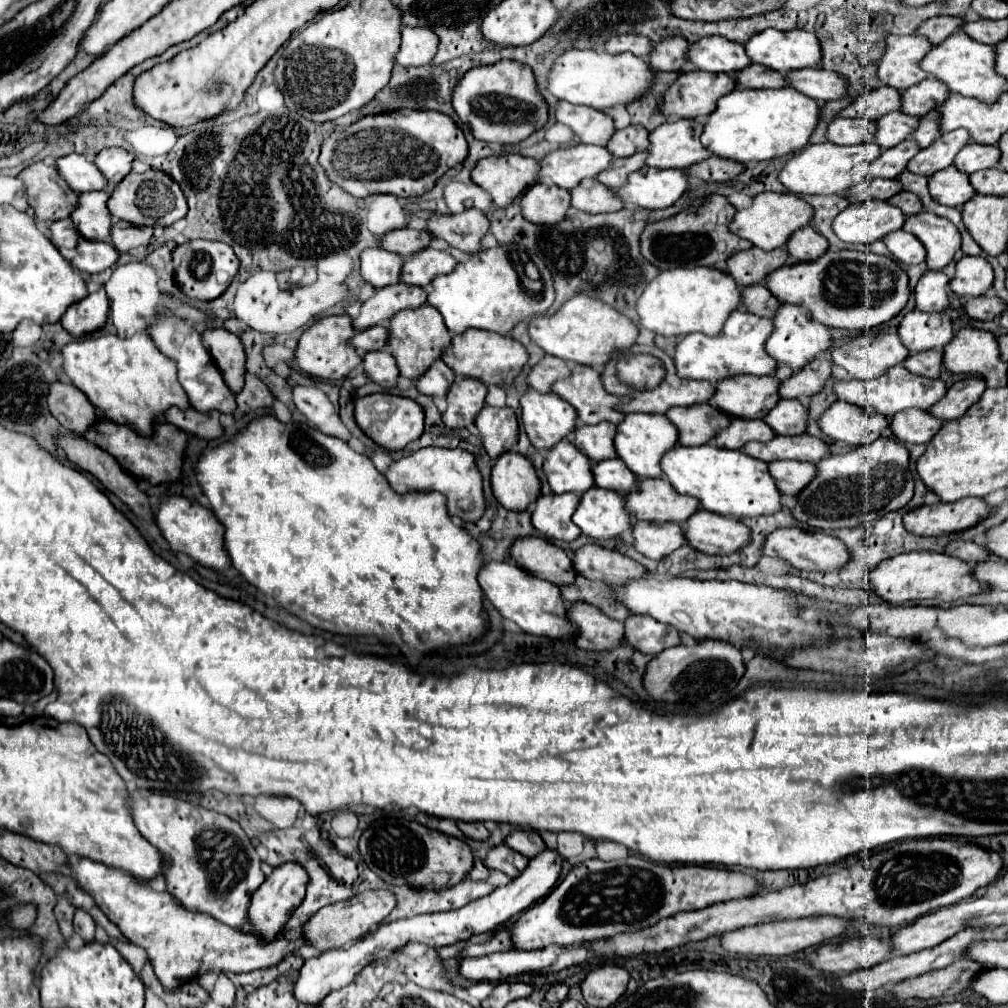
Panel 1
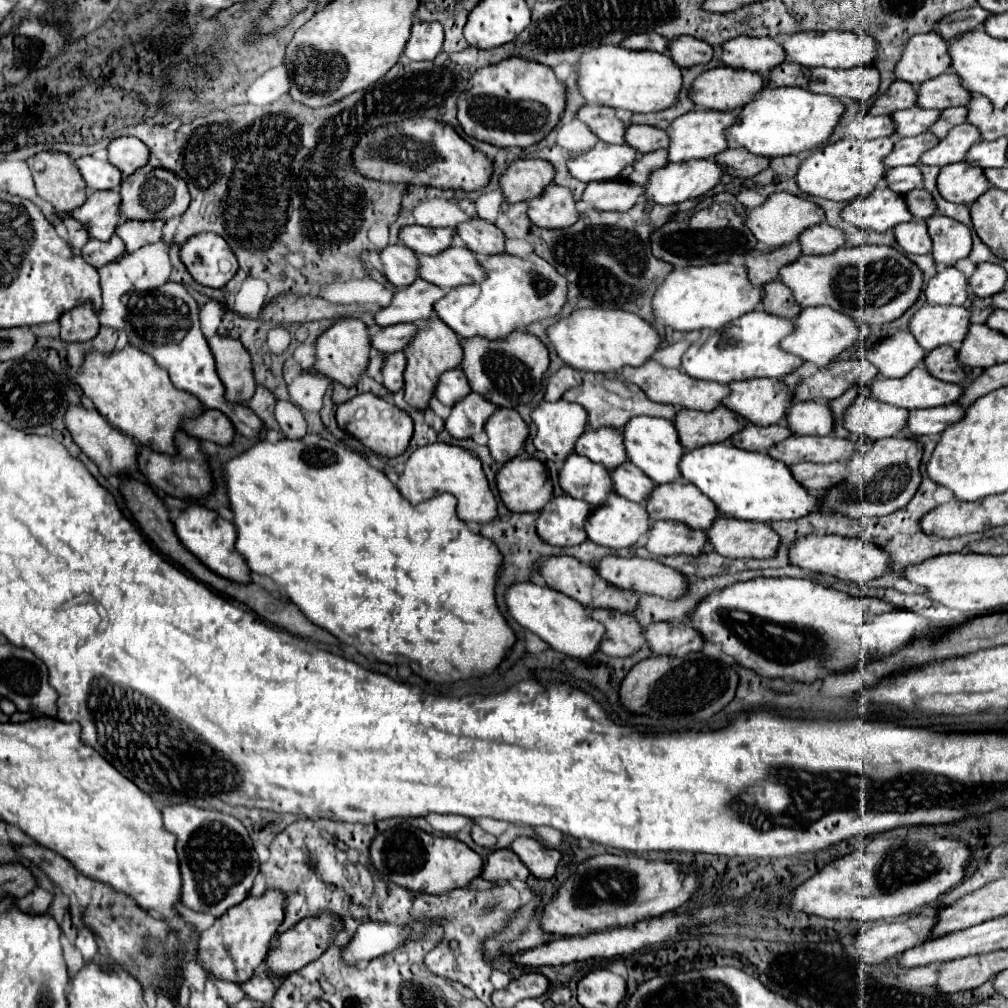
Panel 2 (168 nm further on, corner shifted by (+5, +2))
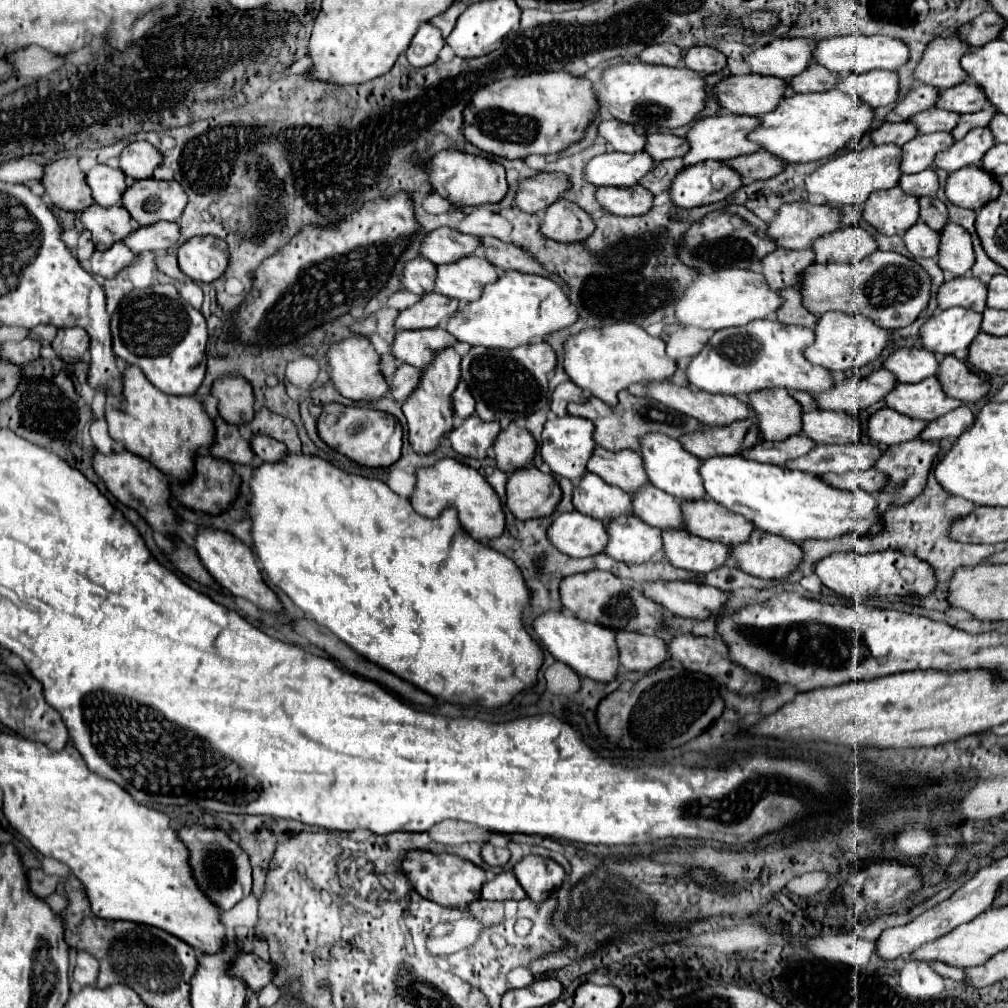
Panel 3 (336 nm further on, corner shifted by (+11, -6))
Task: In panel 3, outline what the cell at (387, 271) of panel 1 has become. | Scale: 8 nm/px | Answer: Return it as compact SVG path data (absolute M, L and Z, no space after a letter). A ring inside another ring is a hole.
M418 256L410 262L406 262L406 266L402 270L402 286L408 292L422 296L422 294L434 290L434 274L436 274L436 266Z

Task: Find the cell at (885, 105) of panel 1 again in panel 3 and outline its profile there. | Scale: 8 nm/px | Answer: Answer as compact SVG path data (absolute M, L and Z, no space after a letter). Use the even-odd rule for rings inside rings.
M920 84L916 88L912 88L886 116L888 122L904 122L908 120L912 114L916 112L922 112L922 110L928 110L934 106L934 102L938 100L938 88L932 88L932 86L926 86L926 84Z

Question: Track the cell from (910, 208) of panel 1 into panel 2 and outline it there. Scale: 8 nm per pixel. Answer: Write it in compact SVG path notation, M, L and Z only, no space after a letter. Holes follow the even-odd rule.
M916 188L916 190L908 192L904 198L906 198L906 204L908 204L908 210L912 212L912 216L916 220L928 220L930 216L936 214L936 202L934 202L934 198L928 190Z

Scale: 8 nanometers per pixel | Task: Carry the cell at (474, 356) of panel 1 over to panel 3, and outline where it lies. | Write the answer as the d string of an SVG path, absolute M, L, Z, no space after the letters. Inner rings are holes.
M548 342L524 344L524 346L518 346L512 350L474 346L462 358L462 380L468 384L474 400L476 400L476 414L482 420L498 420L502 426L506 426L512 420L516 420L520 416L526 418L526 416L534 414L536 410L540 410L542 406L548 404L548 378L546 378L546 374L550 370L554 370L554 366L556 366L556 354Z

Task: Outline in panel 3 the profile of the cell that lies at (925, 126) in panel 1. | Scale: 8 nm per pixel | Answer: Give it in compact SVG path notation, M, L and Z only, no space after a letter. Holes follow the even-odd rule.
M990 106L986 110L980 110L980 112L974 112L974 114L962 114L958 124L956 124L956 128L950 134L954 136L954 140L962 140L970 130L986 126L994 114L996 114L994 106Z

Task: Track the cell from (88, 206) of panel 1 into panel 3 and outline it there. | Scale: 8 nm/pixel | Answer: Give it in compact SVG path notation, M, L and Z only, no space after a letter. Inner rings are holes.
M92 204L80 214L80 222L92 234L92 242L96 250L106 250L114 242L120 242L132 232L130 214L122 204L114 204L110 208Z

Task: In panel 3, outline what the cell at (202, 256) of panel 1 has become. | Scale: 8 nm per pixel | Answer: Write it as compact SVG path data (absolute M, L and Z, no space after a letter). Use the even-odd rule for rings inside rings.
M194 236L180 246L178 266L194 282L214 282L228 266L228 246L214 236Z

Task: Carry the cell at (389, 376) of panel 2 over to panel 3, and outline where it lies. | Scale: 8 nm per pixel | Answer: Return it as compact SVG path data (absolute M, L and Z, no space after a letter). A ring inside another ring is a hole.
M400 364L394 372L394 376L388 380L392 398L396 402L404 402L410 396L410 392L418 386L418 380L420 380L420 370L418 368L408 366L408 364Z

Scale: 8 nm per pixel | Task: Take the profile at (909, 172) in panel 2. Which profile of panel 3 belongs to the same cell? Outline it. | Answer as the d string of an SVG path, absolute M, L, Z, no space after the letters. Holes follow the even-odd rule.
M928 168L920 174L902 174L898 186L910 196L934 196L938 190L938 178L936 172Z

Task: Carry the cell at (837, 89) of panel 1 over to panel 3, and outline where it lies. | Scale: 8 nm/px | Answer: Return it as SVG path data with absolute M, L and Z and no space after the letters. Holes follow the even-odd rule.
M872 70L864 74L848 74L838 80L838 90L860 96L872 108L886 106L898 98L898 76L888 70Z

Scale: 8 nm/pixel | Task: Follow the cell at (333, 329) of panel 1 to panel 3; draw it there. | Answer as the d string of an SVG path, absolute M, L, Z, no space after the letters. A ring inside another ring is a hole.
M350 336L330 346L326 352L330 366L330 380L334 388L350 400L378 400L388 392L388 384L378 368L380 356L374 350L374 344L366 336Z

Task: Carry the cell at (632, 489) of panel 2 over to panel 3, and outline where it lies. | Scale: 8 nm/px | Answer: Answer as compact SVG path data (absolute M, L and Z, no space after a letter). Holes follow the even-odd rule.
M644 484L644 488L632 492L632 512L660 530L682 528L680 500L652 484Z

